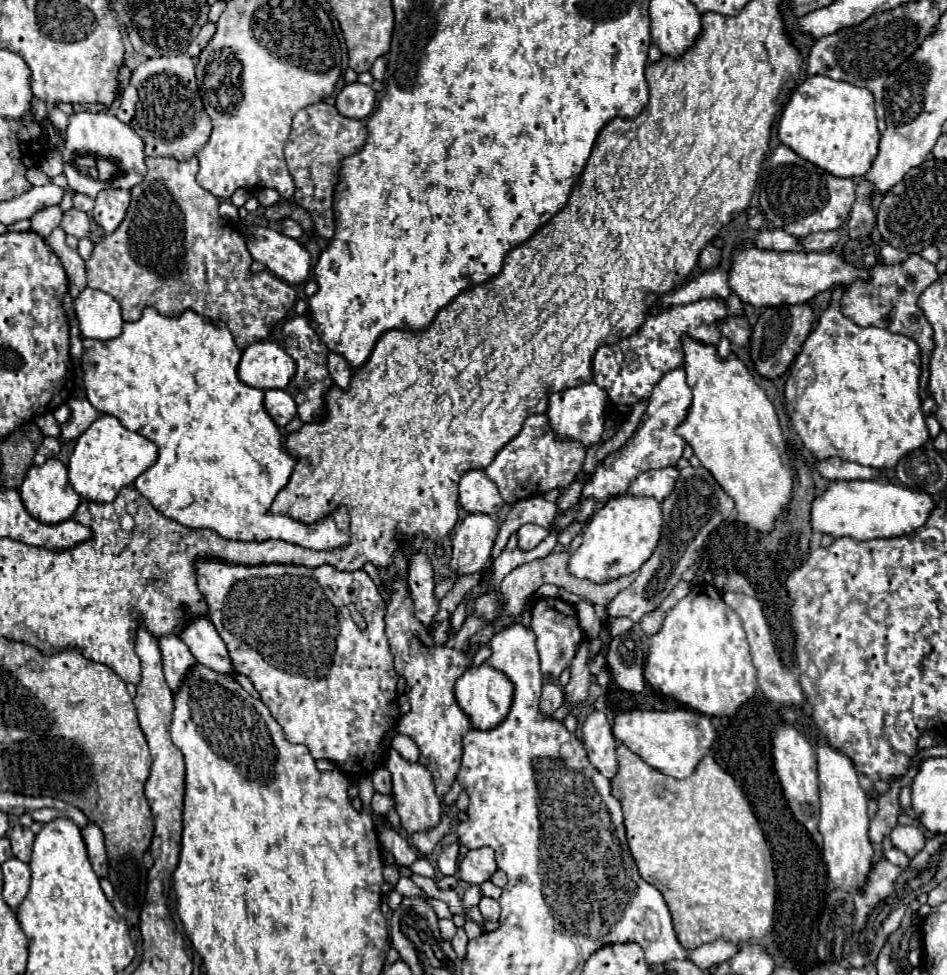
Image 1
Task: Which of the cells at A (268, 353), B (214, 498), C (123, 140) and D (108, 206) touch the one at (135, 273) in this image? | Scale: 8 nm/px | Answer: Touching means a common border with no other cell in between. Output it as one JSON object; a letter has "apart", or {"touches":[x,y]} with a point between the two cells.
{"A":{"touches":[255,343]},"B":{"touches":[182,313]},"C":{"touches":[144,176]},"D":{"touches":[124,216]}}

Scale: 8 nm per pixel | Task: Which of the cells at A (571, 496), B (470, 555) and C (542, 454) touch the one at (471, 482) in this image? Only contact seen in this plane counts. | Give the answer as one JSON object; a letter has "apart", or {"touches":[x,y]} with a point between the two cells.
{"A":"apart","B":{"touches":[480,512]},"C":{"touches":[495,484]}}

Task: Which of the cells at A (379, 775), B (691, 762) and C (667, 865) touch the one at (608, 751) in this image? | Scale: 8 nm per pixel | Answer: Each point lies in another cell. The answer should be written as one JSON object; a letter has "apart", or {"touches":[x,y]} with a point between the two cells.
{"A":"apart","B":{"touches":[613,733]},"C":{"touches":[616,761]}}

